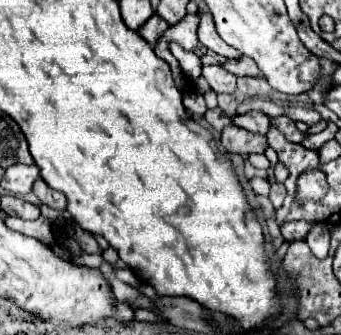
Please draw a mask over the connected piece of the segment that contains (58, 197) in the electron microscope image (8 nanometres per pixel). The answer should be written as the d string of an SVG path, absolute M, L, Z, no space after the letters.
M38 178L34 182L34 194L40 198L42 204L46 204L50 208L56 208L56 210L64 210L66 208L66 196L62 192L52 190L42 178Z

